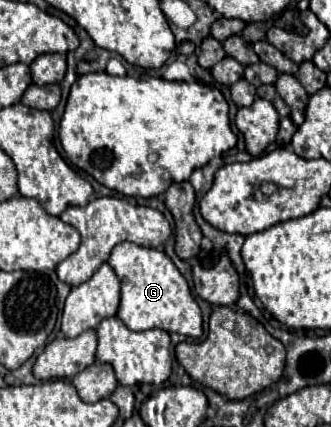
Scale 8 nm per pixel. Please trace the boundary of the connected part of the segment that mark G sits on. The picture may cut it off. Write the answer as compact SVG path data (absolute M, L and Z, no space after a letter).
M121 242L113 248L107 262L121 280L121 304L117 316L131 330L163 328L167 332L177 332L193 338L199 338L203 334L199 304L195 302L187 280L163 250L143 248L133 242Z

